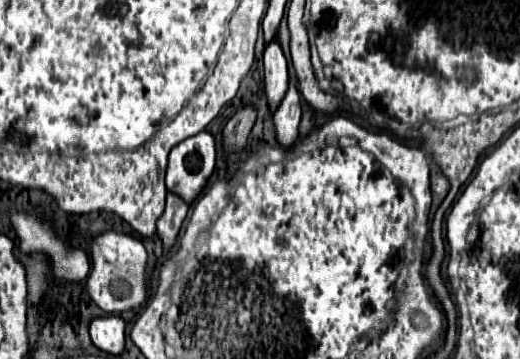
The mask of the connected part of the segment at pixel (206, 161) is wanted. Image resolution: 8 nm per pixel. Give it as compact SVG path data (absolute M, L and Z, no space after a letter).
M208 132L192 136L172 148L166 170L168 192L192 204L206 186L216 164L216 144Z

